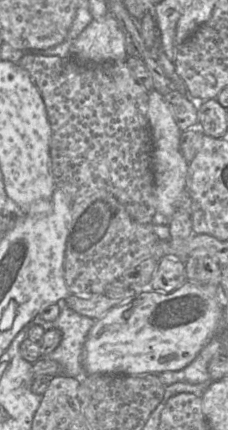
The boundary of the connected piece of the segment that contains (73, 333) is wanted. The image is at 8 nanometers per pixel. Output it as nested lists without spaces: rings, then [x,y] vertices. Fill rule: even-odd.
[[[63,303],[56,320],[45,321],[37,315],[30,323],[41,326],[45,331],[51,329],[61,331],[62,339],[59,346],[46,357],[61,366],[62,374],[81,379],[86,374],[84,345],[95,321],[76,313]]]

